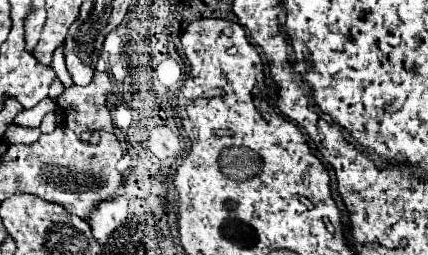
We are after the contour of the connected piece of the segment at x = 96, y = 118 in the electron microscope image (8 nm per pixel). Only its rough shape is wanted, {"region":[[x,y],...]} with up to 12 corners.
{"region":[[108,72],[62,92],[58,106],[76,136],[114,132]]}

